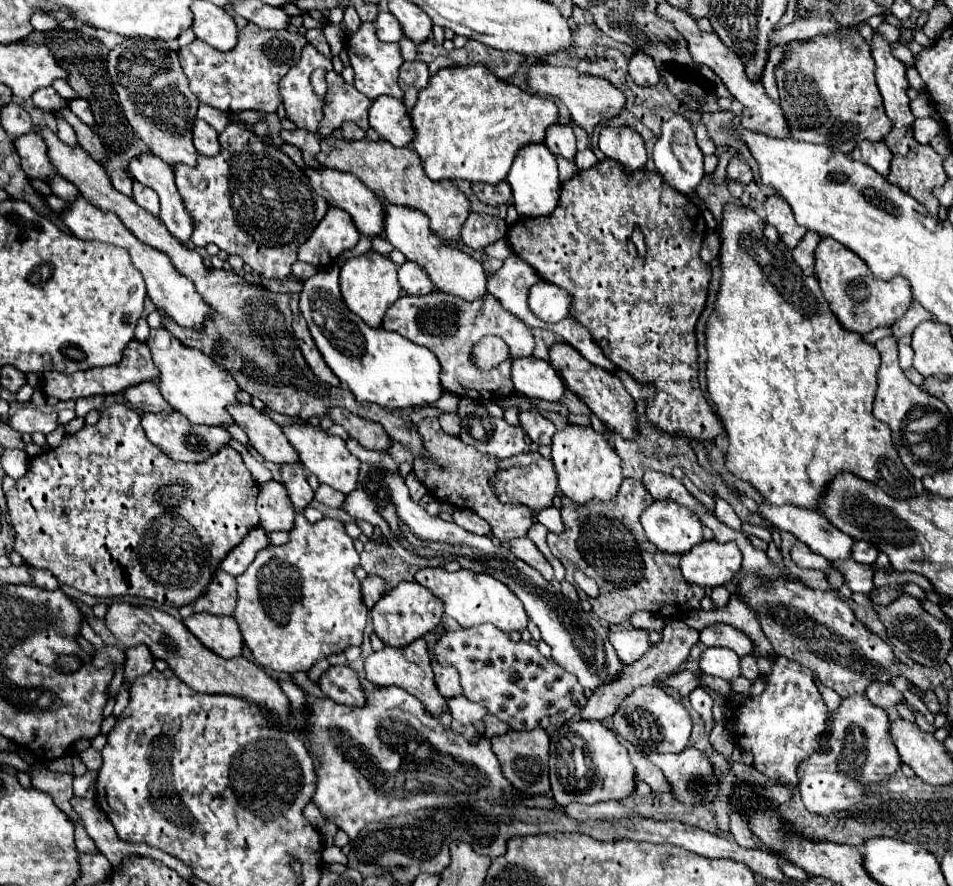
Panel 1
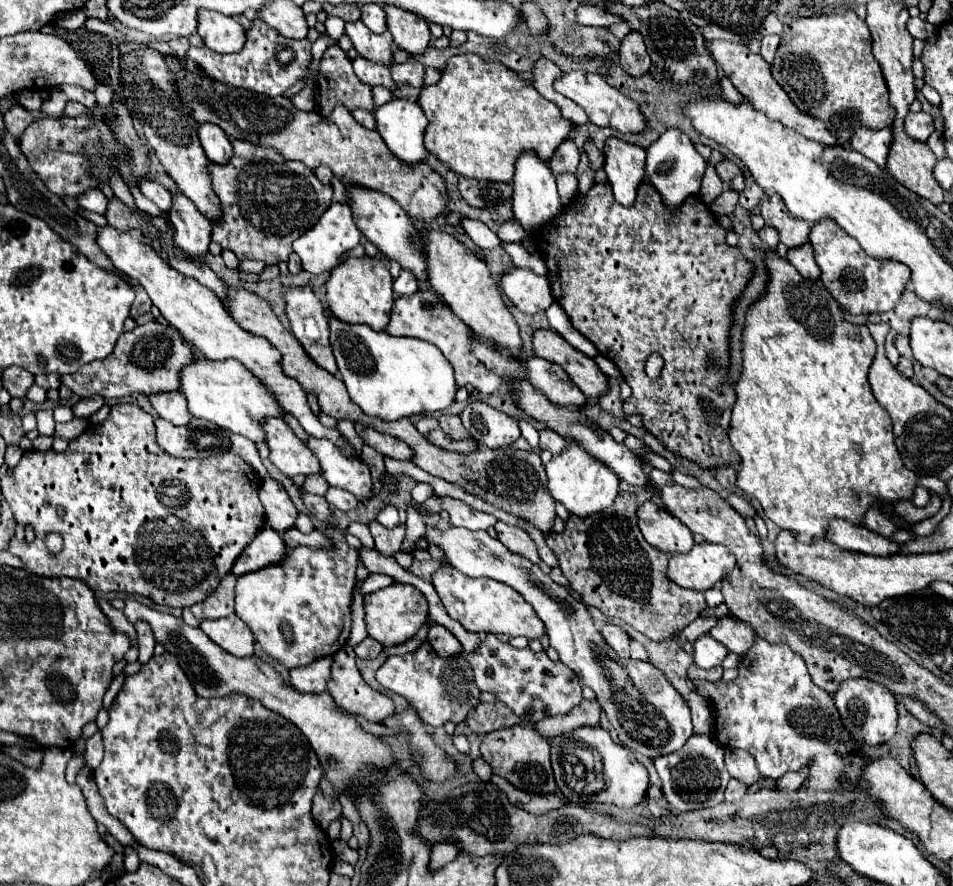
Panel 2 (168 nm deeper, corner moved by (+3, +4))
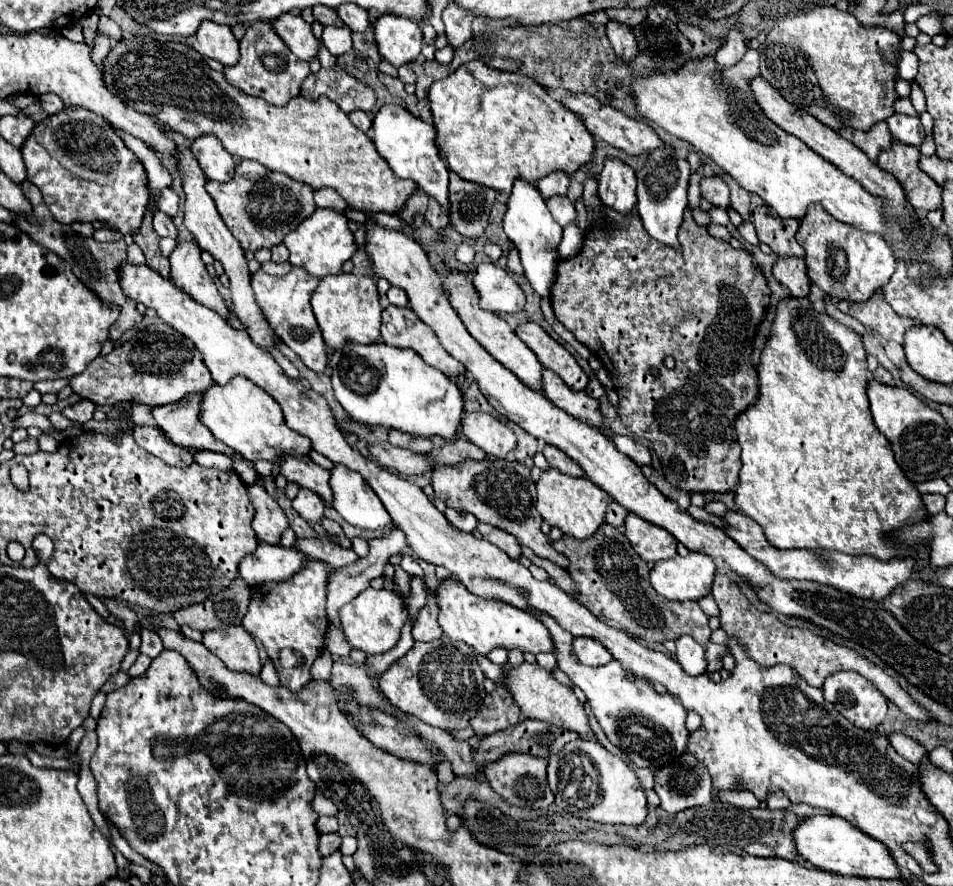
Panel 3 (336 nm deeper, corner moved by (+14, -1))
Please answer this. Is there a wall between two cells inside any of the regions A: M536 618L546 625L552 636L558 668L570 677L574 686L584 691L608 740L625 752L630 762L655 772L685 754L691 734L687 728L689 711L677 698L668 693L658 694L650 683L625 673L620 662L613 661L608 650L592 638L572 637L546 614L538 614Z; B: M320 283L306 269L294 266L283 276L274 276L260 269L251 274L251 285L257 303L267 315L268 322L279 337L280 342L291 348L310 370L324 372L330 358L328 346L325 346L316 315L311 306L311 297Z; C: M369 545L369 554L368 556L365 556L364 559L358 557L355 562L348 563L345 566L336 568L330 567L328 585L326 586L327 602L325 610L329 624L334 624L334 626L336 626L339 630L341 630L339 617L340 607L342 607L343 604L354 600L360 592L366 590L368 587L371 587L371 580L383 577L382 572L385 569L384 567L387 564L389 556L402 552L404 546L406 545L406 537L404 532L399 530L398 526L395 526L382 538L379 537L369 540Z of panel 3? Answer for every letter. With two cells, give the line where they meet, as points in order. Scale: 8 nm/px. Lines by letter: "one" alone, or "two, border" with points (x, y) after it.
A: two, border (573, 637), (570, 647), (571, 653), (581, 664), (599, 666), (612, 661)
B: one
C: one

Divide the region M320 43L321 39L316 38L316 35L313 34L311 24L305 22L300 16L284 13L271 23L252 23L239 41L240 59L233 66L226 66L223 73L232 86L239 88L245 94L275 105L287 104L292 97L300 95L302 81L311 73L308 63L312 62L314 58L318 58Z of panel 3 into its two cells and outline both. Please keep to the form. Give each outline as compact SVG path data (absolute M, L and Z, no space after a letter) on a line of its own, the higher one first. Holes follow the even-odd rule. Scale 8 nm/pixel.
M284 13L271 22L274 31L286 43L291 52L306 63L318 58L321 39L313 34L311 24L300 16Z
M269 22L252 23L239 41L239 51L237 64L223 69L225 78L245 94L271 104L287 104L292 97L299 96L302 81L311 73L309 64L291 52Z

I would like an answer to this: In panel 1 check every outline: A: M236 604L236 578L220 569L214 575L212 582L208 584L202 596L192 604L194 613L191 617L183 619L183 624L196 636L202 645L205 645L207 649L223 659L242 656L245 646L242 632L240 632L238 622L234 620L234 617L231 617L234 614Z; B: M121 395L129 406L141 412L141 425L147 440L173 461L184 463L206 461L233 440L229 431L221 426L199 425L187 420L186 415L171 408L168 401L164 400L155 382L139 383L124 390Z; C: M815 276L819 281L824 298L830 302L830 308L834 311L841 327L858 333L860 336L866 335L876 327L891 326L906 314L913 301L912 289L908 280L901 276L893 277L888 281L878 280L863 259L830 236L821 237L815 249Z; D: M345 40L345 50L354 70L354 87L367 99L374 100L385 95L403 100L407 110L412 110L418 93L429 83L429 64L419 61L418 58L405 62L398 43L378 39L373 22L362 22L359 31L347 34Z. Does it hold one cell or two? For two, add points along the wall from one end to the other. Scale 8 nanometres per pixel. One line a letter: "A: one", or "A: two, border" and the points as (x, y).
A: two, border (194, 613), (204, 611), (216, 615), (230, 616)
B: two, border (175, 410), (145, 412), (141, 414)
C: one
D: two, border (404, 61), (398, 69), (397, 76), (397, 83), (403, 93), (403, 99)

